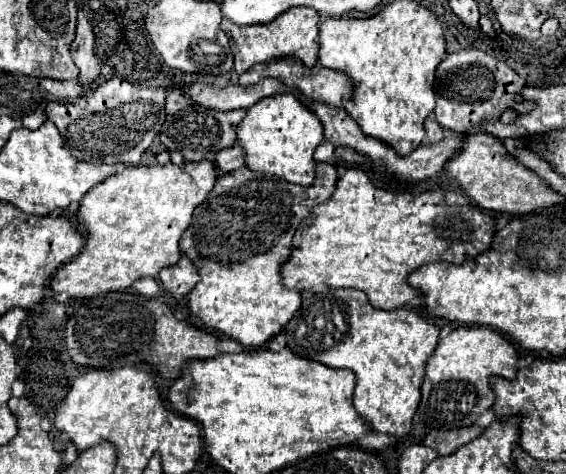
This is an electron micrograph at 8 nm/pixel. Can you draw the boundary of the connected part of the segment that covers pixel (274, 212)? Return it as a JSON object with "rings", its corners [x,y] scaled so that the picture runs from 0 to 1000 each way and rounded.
{"rings":[[[562,344],[551,395],[519,390],[477,369],[456,369],[438,352],[392,369],[364,424],[346,437],[339,470],[322,496],[322,530],[353,572],[353,597],[329,627],[336,656],[357,673],[364,690],[382,694],[435,732],[470,728],[484,707],[491,707],[534,643],[530,618],[523,610],[505,610],[498,597],[498,563],[512,546],[519,487],[548,458],[555,432],[565,432],[590,411],[594,386],[597,365],[583,344]]]}

